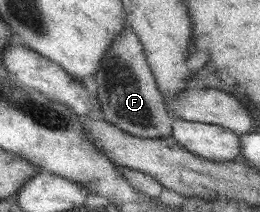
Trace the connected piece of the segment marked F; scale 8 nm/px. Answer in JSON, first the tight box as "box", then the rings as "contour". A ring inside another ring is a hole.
{"box":[93,24,174,139],"contour":[[[124,24],[120,35],[108,45],[104,59],[100,59],[100,67],[94,72],[93,91],[103,113],[102,119],[134,137],[144,139],[165,138],[172,135],[174,118],[165,107],[165,101],[156,87],[153,73],[150,73],[144,59],[142,45],[132,29]],[[106,85],[106,87],[104,87]]]}

